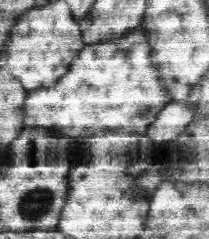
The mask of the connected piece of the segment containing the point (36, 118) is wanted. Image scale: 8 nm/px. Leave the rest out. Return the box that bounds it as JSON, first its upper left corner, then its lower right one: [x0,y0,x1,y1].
[22,27,172,140]

